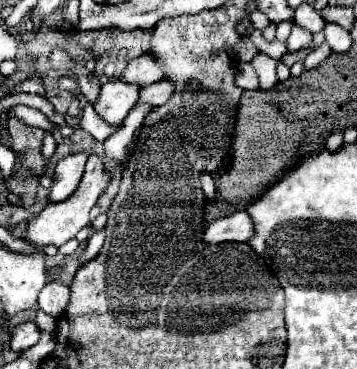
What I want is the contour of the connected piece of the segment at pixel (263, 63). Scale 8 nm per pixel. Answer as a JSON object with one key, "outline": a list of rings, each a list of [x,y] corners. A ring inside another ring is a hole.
{"outline":[[[258,53],[250,63],[252,63],[252,67],[256,69],[256,73],[260,77],[260,89],[272,89],[278,83],[278,77],[276,77],[278,61],[276,59],[272,59],[264,53]]]}

